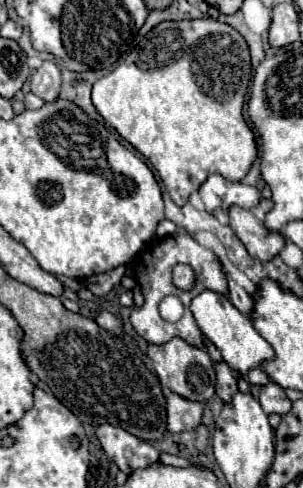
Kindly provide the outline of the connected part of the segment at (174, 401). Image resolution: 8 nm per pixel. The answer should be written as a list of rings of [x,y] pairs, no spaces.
[[[176,393],[168,395],[168,431],[180,433],[180,431],[194,431],[200,425],[204,403],[184,399]]]

